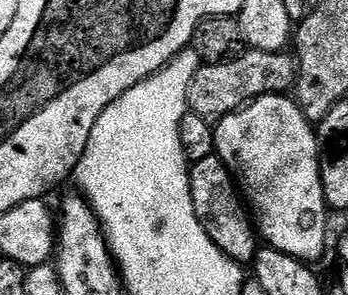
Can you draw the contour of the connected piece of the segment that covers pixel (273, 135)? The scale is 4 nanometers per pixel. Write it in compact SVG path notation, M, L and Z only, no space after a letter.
M287 94L260 95L245 107L219 120L214 130L216 154L238 180L243 198L254 212L259 238L267 246L292 258L303 261L322 258L324 246L328 243L330 208L324 200L324 176L319 143L321 140L318 138L317 128L304 116L304 110L295 98Z

